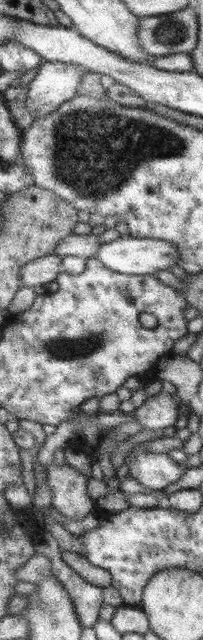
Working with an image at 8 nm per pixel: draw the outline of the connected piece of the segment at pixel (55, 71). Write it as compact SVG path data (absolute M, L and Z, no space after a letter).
M44 61L27 84L25 107L37 119L55 111L64 101L73 99L84 69L62 61Z

